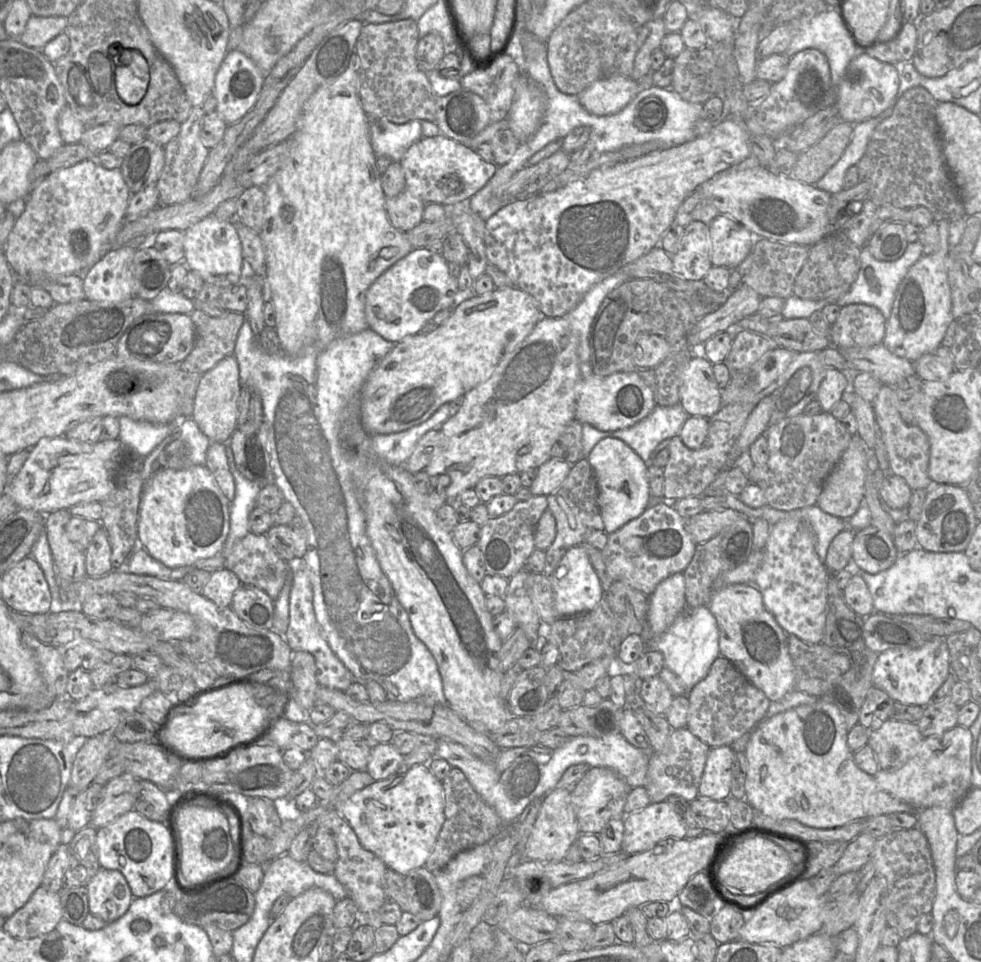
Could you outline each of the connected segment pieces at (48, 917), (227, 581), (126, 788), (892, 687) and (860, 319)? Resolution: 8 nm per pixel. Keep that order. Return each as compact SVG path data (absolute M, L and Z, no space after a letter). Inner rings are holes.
M41 885L22 908L5 920L2 929L14 938L32 939L53 931L62 919L59 893Z
M221 568L211 572L201 594L218 607L227 608L240 585L239 578L232 571Z
M129 773L110 780L103 786L101 799L92 812L90 825L104 827L133 810L140 779Z
M932 636L927 642L915 649L888 649L878 654L873 669L873 685L885 691L895 702L902 704L927 706L934 698L935 692L950 674L949 650L945 637Z
M845 305L830 327L831 344L840 350L878 345L884 340L886 322L886 318L875 306Z

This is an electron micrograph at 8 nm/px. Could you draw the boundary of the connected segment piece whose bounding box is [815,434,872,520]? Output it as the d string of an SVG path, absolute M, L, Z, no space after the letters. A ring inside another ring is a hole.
M858 434L852 435L849 446L826 478L815 505L825 513L844 520L848 520L853 516L864 499L864 485L870 451L872 450L867 447L864 440Z

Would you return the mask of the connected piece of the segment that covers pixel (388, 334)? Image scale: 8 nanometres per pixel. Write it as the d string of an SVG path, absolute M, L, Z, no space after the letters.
M416 248L388 268L371 284L365 295L369 328L386 340L397 343L407 335L418 333L441 309L456 306L458 280L450 275L447 263L442 255L427 248Z

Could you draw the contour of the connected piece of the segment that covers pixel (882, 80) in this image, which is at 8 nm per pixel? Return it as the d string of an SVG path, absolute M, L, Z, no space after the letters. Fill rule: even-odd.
M860 51L847 66L839 86L836 105L841 120L856 124L877 117L890 106L899 90L899 86L898 65L878 61Z

